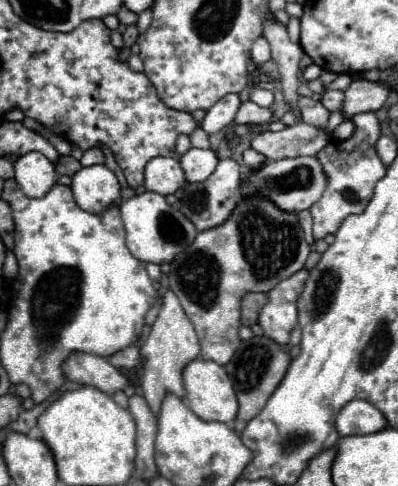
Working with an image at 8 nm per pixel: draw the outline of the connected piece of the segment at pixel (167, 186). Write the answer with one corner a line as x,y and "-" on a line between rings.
152,158
144,168
144,186
146,190
158,192
162,196
174,194
182,184
186,182
184,170
178,162
178,158

